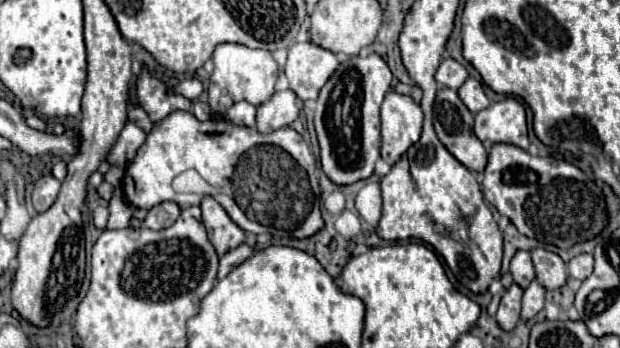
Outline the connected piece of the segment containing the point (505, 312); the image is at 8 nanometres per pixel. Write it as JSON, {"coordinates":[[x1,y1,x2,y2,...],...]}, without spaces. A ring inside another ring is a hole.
{"coordinates":[[512,283,512,287,508,287,506,293,502,295,502,301,500,301,500,307,496,313,496,321,504,331,512,331,514,325,518,323,520,299,522,299,522,287]]}

